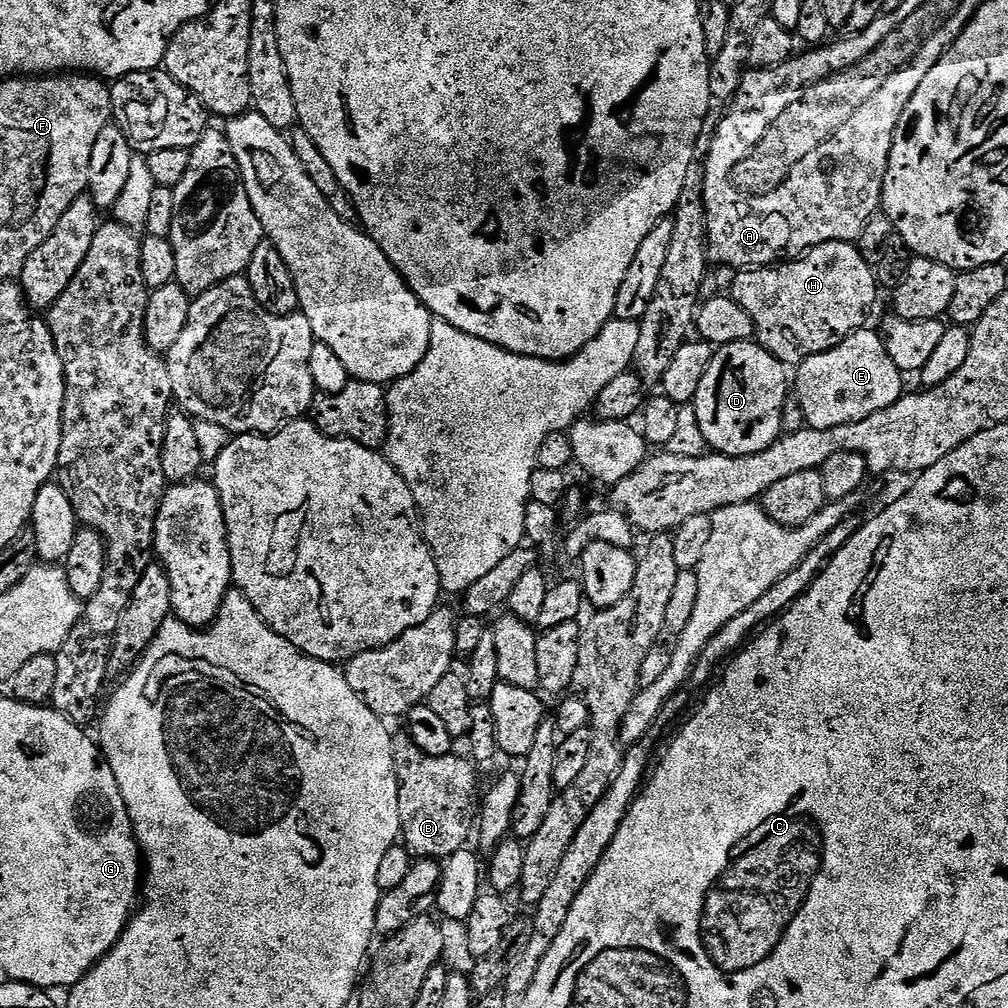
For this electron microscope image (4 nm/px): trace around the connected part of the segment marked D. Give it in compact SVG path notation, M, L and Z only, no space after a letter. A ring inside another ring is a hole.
M749 342L725 344L715 349L715 356L728 356L728 360L720 360L720 368L716 368L716 376L712 376L712 384L716 384L712 404L708 404L708 408L712 408L712 420L698 420L707 447L713 453L754 456L765 452L782 435L782 410L790 397L790 376L784 373L787 372L785 365L772 356L768 364L764 364L764 360L760 360L760 347L759 343Z

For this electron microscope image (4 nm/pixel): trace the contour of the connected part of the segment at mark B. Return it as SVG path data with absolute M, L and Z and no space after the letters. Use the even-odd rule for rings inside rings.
M395 733L392 736L392 761L395 778L400 778L400 838L410 856L416 860L445 860L463 849L472 830L462 814L464 804L450 804L450 796L442 798L442 788L438 786L438 770L442 762L438 762L438 755L425 754L412 739Z

